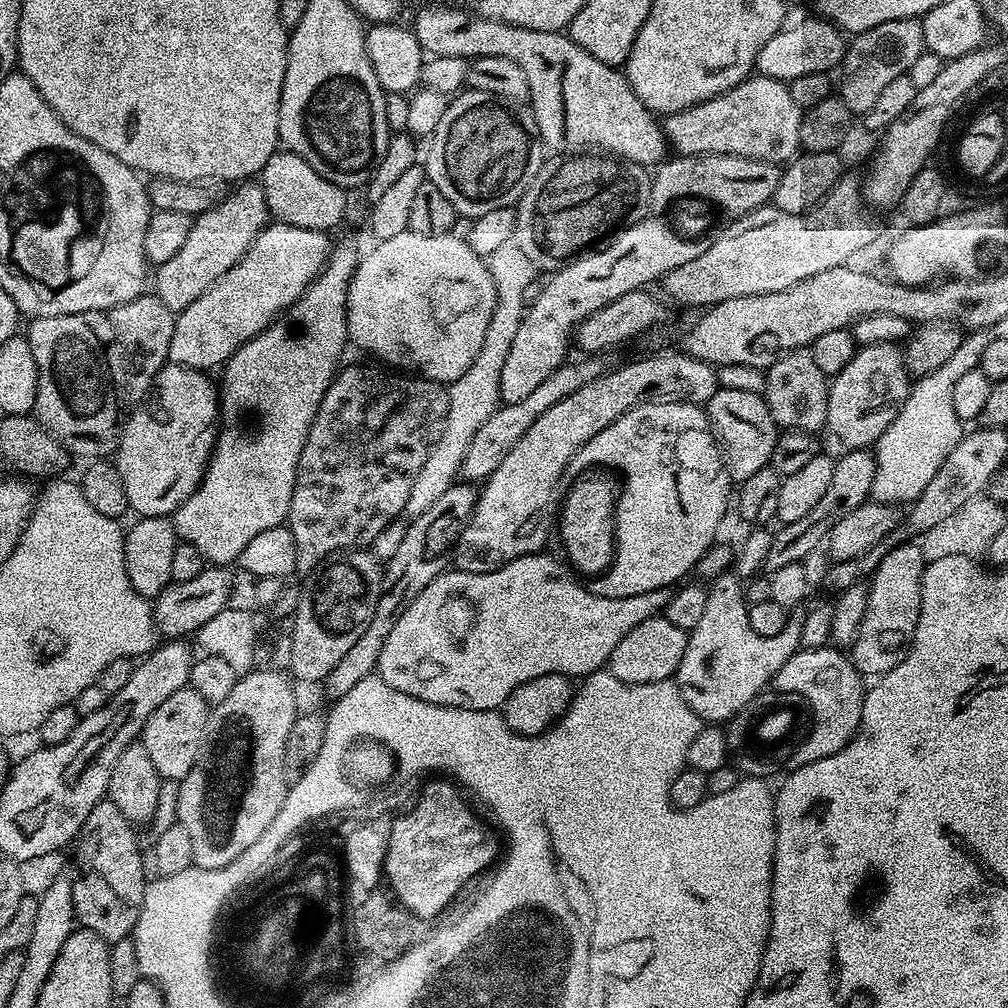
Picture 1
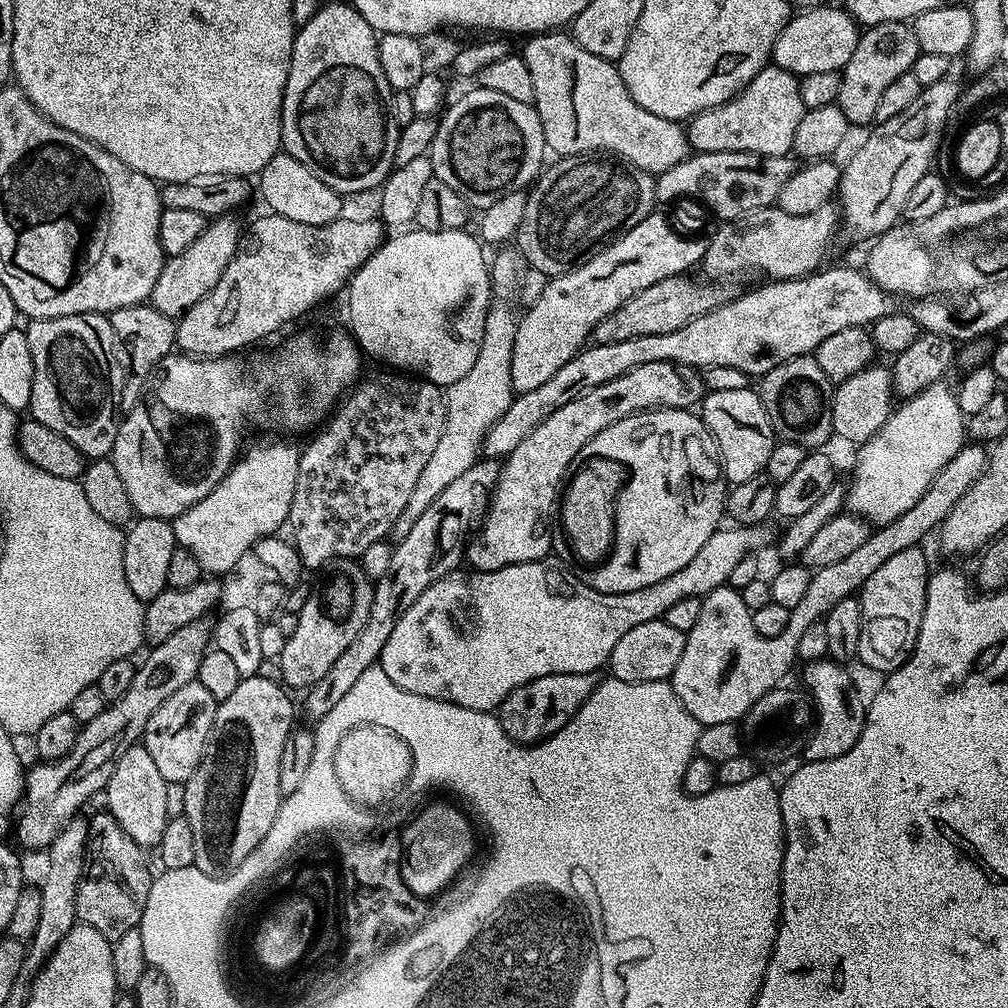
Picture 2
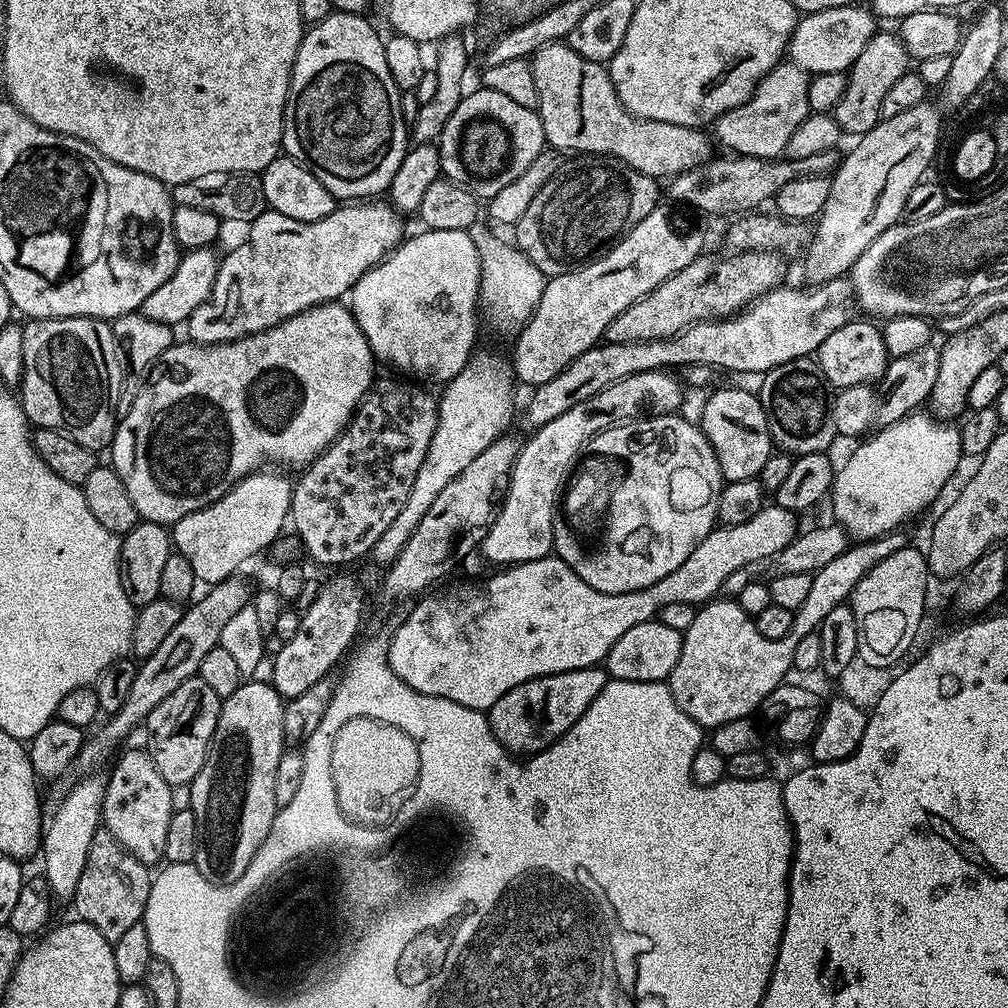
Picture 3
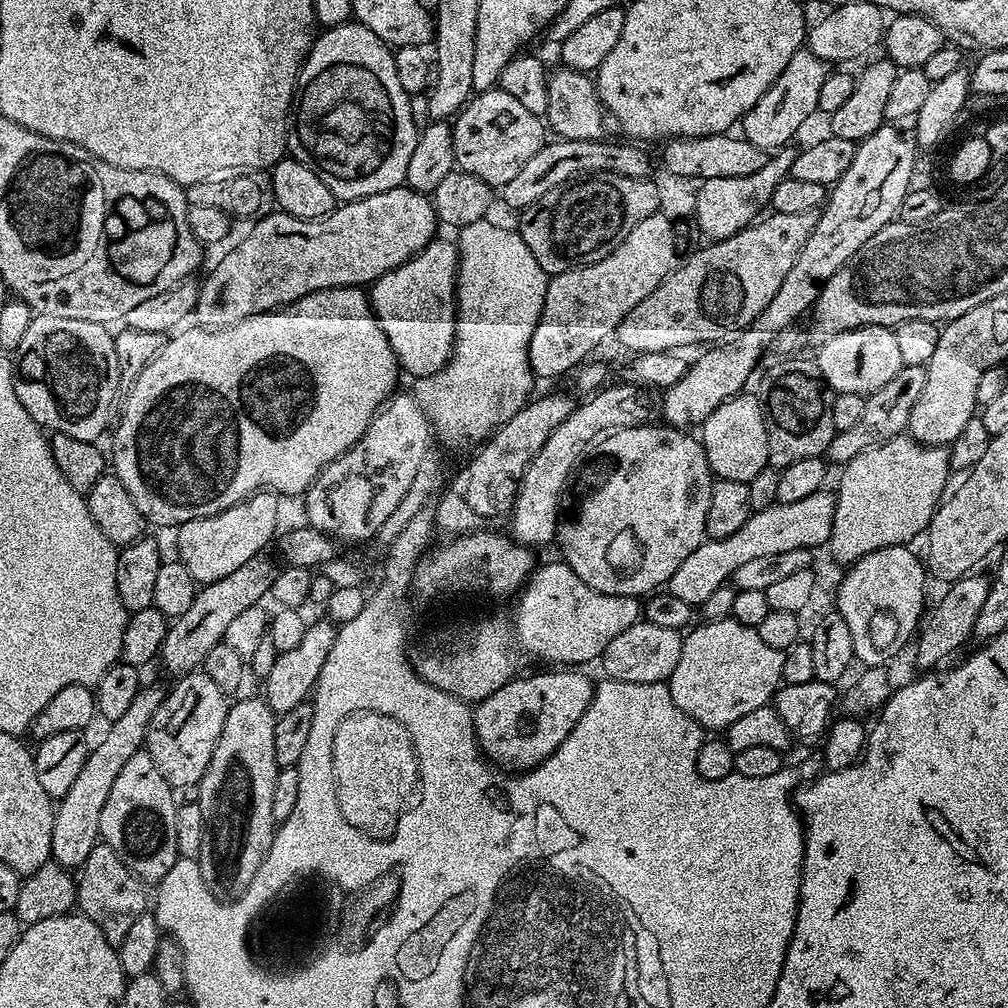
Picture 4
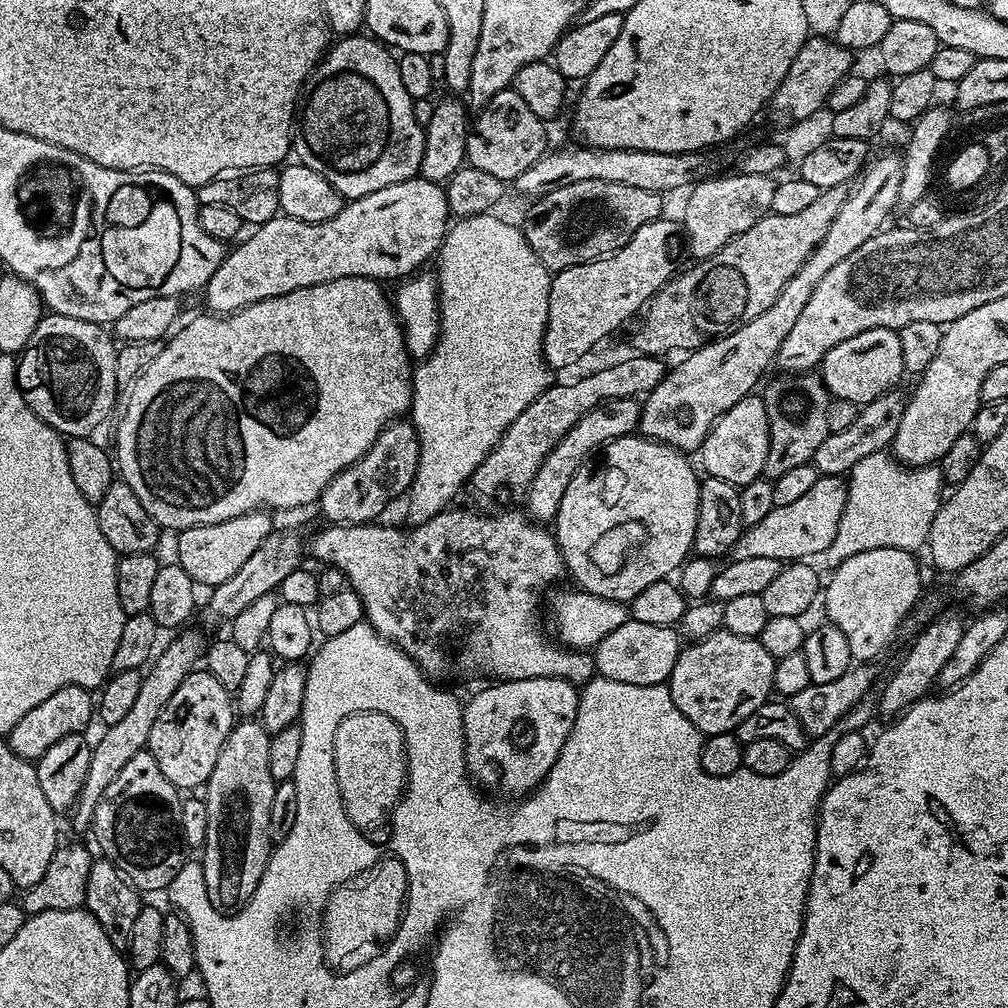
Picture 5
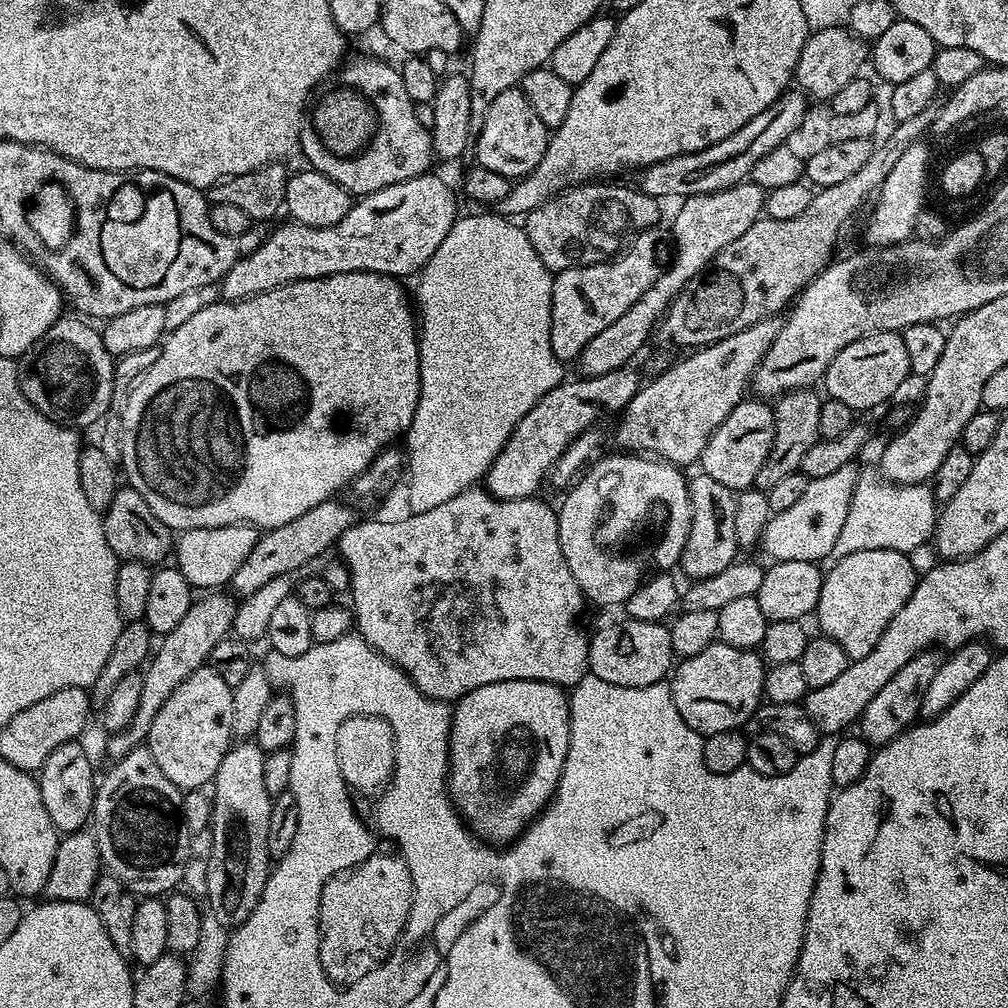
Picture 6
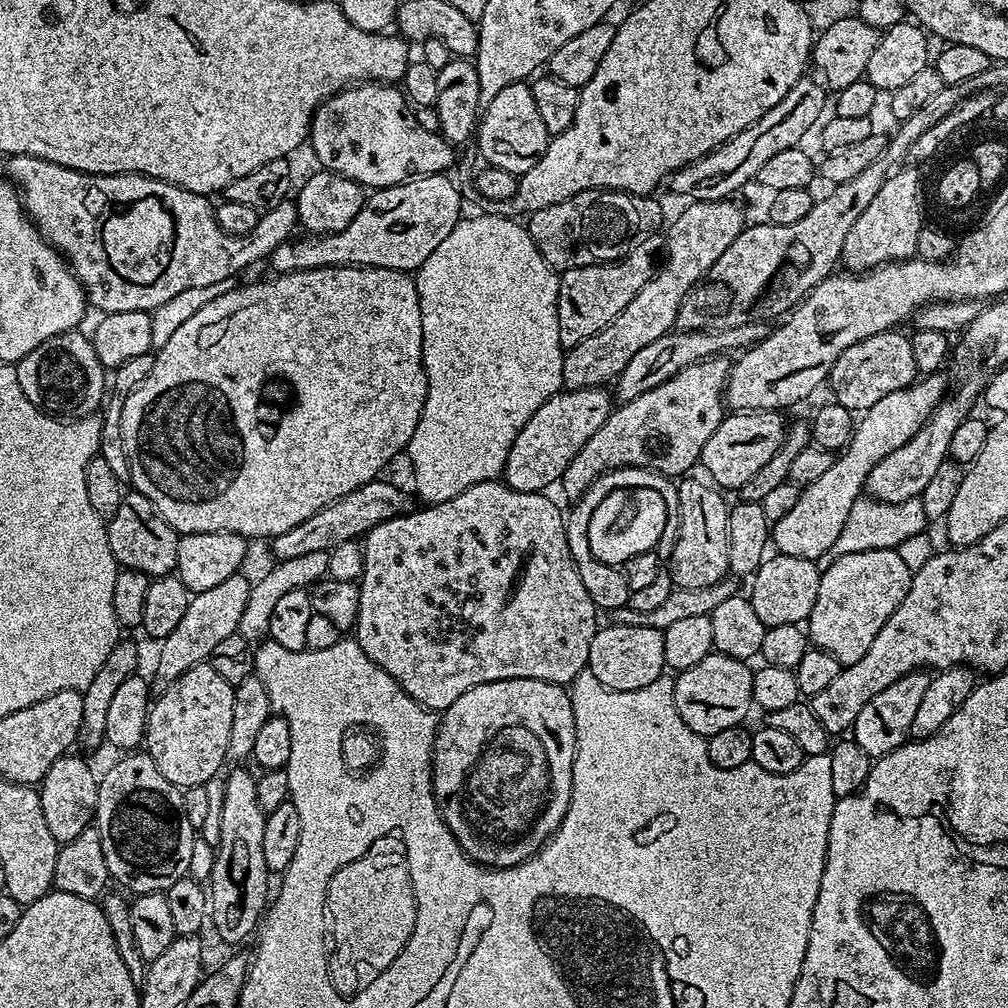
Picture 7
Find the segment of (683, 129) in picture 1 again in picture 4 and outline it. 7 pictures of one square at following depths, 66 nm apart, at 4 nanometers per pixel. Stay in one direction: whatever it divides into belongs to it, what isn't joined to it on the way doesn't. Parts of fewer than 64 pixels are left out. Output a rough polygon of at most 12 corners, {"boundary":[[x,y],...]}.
{"boundary":[[801,50],[754,102],[743,139],[793,143],[818,112],[830,68]]}

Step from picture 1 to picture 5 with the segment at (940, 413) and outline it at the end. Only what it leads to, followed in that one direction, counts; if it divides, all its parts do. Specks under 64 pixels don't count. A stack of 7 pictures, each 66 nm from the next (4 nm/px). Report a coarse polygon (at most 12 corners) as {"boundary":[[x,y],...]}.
{"boundary":[[887,451],[846,477],[822,562],[927,545],[946,481]]}

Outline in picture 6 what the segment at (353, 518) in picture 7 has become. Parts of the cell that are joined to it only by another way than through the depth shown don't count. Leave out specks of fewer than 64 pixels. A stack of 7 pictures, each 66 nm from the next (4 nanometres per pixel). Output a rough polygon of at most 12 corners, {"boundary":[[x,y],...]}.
{"boundary":[[333,498],[267,529],[230,581],[240,598],[297,573],[358,520]]}

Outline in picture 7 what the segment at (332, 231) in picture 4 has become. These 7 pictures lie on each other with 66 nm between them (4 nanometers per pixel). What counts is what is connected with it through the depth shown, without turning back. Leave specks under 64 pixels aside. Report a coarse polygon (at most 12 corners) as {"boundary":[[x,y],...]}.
{"boundary":[[448,174],[375,189],[346,230],[278,246],[277,273],[415,273],[462,219]]}

